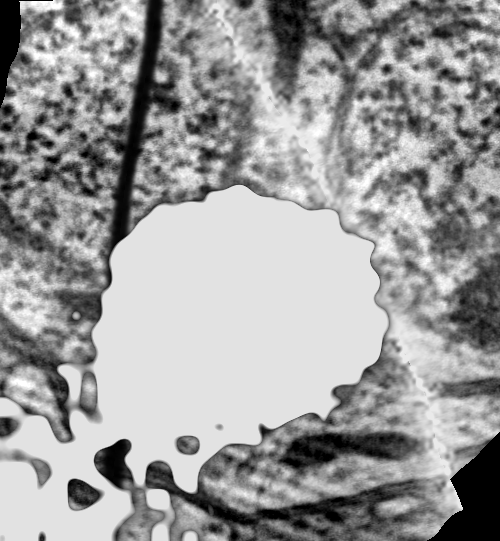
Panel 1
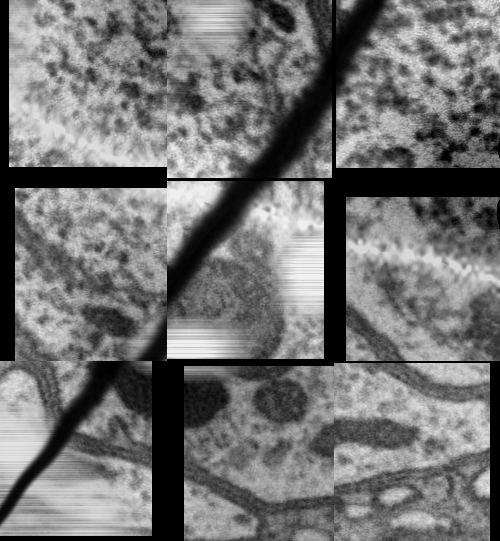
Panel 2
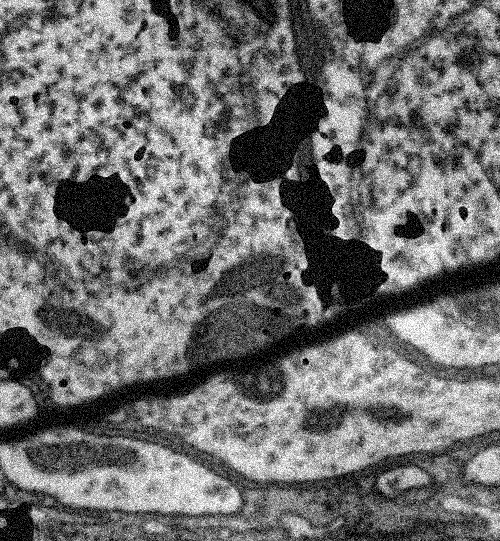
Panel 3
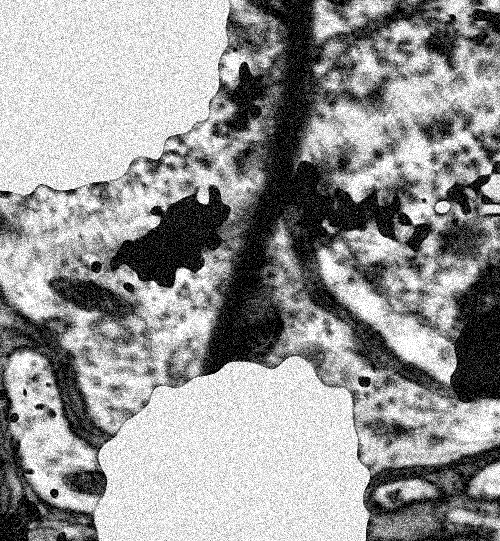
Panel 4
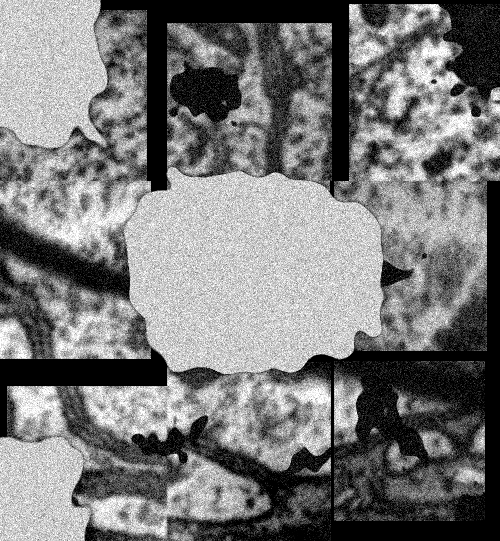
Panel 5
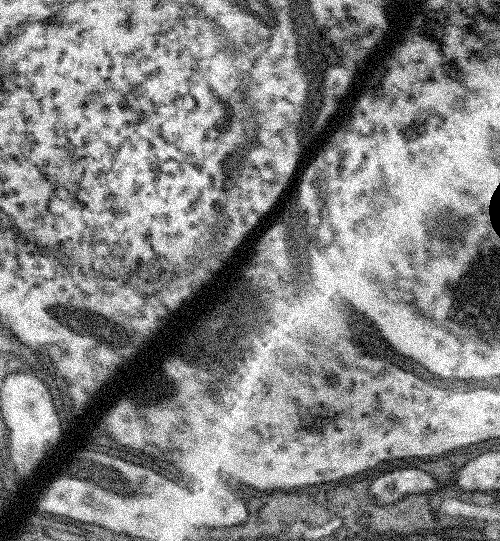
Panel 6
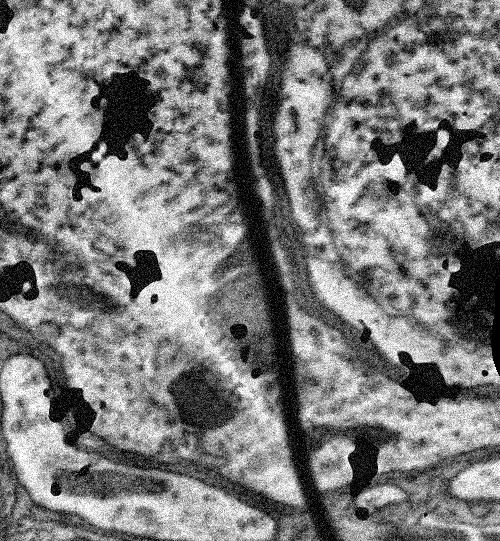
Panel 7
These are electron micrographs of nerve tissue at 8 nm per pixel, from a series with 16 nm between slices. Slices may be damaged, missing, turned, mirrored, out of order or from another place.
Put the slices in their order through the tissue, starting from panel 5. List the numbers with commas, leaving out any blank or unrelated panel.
5, 6, 4, 3, 7, 1, 2

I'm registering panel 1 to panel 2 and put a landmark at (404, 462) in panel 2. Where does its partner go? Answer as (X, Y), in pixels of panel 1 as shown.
(412, 473)

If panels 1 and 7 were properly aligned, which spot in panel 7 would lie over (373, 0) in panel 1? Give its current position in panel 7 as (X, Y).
(363, 9)

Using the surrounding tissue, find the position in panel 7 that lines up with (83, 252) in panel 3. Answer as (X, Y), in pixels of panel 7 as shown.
(96, 234)

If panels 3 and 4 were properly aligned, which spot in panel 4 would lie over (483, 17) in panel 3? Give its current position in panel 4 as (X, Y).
(456, 3)

